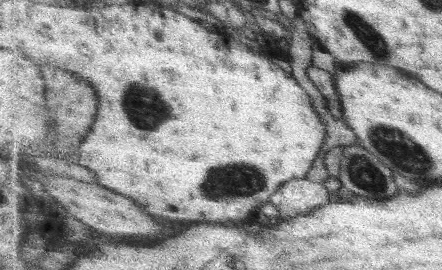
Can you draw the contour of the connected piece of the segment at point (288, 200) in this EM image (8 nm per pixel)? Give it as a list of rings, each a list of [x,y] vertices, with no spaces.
[[[295,179],[286,182],[270,202],[283,217],[293,218],[305,217],[315,210],[328,206],[336,198],[336,194],[329,192],[329,188],[323,183]]]

